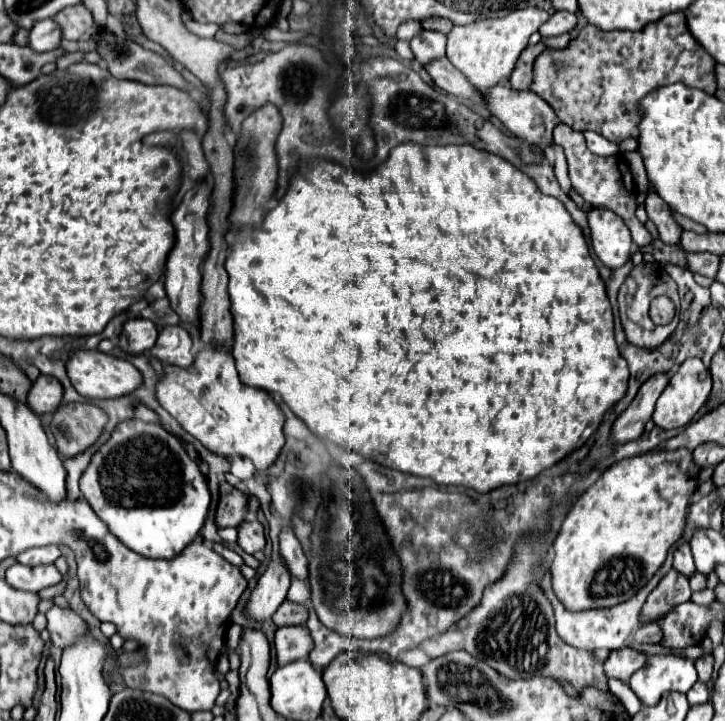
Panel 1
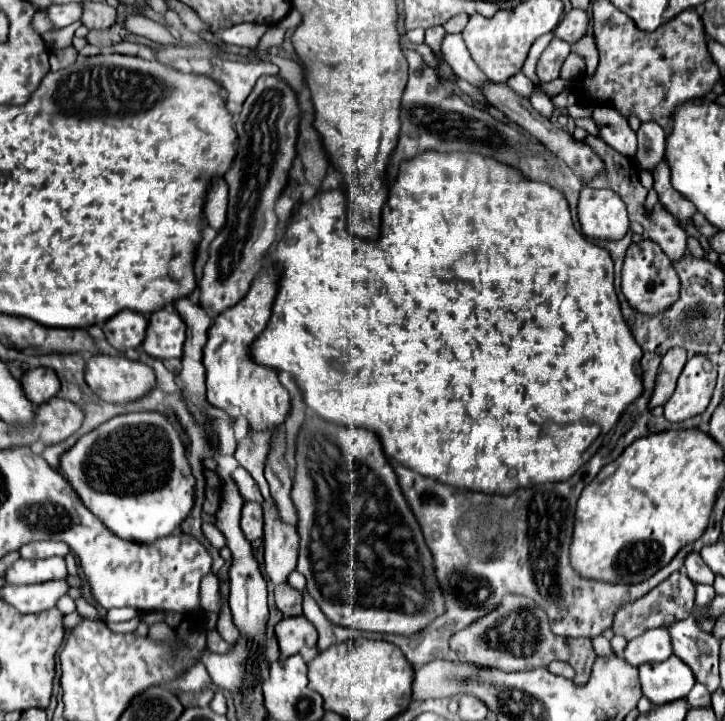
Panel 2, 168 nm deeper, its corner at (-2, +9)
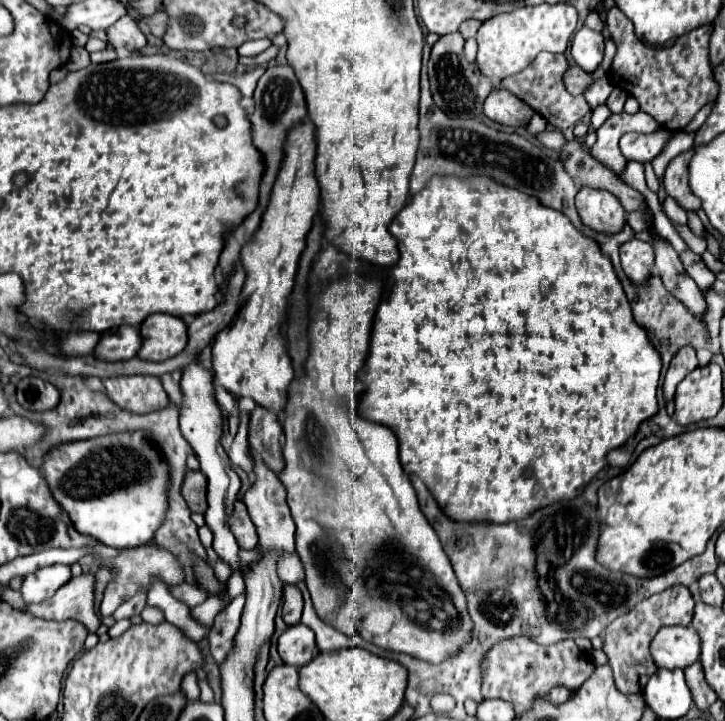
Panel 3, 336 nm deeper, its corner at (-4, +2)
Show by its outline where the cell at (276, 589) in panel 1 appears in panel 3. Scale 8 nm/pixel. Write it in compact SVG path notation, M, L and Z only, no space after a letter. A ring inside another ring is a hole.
M251 453L251 459L253 459L255 481L251 483L251 487L243 495L243 503L247 505L247 511L251 515L251 521L257 527L259 545L263 549L275 549L277 551L277 557L283 551L293 553L295 551L295 523L293 523L293 517L289 513L289 507L287 507L285 487L281 485L281 481L277 479L277 475L273 475L273 471L259 459L259 455Z

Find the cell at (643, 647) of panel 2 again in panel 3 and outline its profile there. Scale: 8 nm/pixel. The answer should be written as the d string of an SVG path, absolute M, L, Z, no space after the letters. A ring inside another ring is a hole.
M663 627L651 643L651 655L657 667L683 669L699 661L701 639L693 627Z

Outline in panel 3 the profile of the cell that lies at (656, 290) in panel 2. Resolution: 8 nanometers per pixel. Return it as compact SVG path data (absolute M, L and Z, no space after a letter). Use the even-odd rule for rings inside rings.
M631 239L621 245L621 265L633 283L645 283L653 265L653 247L645 241Z

